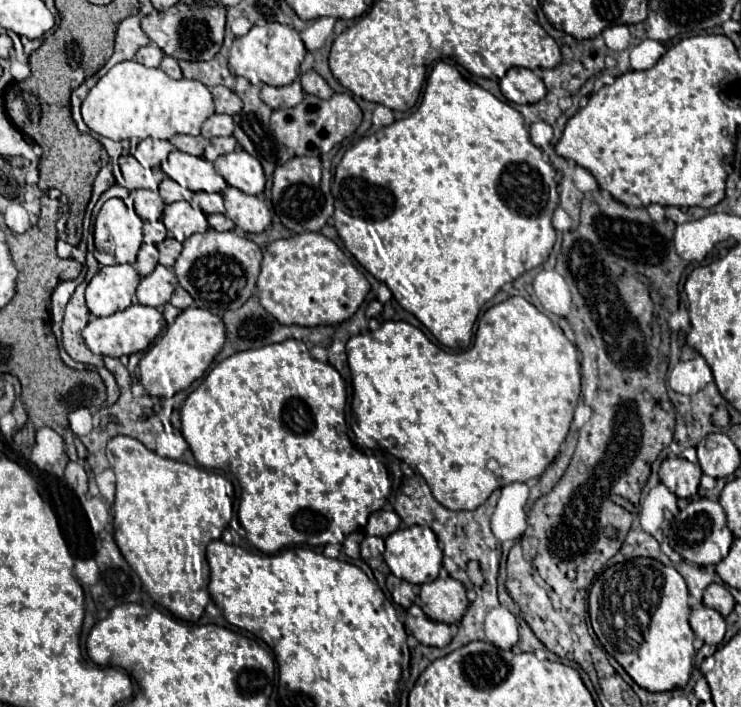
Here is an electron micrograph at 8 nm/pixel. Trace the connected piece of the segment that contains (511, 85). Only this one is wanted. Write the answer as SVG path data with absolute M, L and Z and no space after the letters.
M511 68L501 80L501 92L515 104L535 104L547 94L543 80L527 68Z

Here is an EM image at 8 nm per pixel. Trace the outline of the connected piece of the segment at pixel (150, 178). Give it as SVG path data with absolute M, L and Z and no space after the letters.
M121 156L119 168L123 180L116 180L116 183L128 190L146 188L157 191L159 184L167 177L158 167L145 169L133 156Z

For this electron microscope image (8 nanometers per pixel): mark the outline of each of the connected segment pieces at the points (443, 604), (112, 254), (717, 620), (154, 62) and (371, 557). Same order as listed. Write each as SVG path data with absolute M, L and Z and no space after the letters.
M437 578L421 586L421 606L429 618L445 624L459 624L469 600L465 594L465 586L453 578Z
M111 198L103 204L94 221L93 236L95 244L95 258L101 266L111 264L135 264L139 246L143 242L143 222L136 212L130 210L123 200Z
M707 606L695 608L691 612L689 624L691 624L695 636L699 640L703 640L705 644L719 644L725 636L725 620L713 608L707 608Z
M147 44L147 46L143 46L143 48L137 50L135 62L143 64L143 66L159 66L159 62L163 60L163 56L165 54L163 54L161 48L157 48L155 44Z
M365 536L361 542L361 558L375 570L383 564L383 552L385 552L385 542L379 536Z

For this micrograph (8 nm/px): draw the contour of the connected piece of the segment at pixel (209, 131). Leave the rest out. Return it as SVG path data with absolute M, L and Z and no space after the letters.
M213 114L211 118L205 120L201 128L203 138L213 138L213 136L231 136L233 134L233 118L227 114Z

